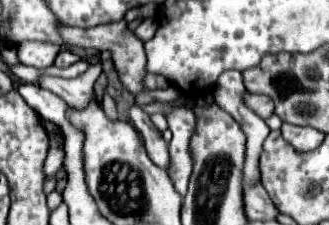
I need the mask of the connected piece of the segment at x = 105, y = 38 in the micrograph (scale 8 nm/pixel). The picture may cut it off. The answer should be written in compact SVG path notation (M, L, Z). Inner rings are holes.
M118 20L118 22L110 22L110 24L100 24L100 26L92 26L92 28L70 28L70 26L60 26L60 34L62 38L72 44L78 46L78 40L82 40L82 48L86 50L98 50L98 52L110 52L114 58L114 68L116 74L122 82L122 86L132 94L138 96L146 86L144 86L144 76L146 76L146 54L144 54L144 42L128 28L126 20Z

